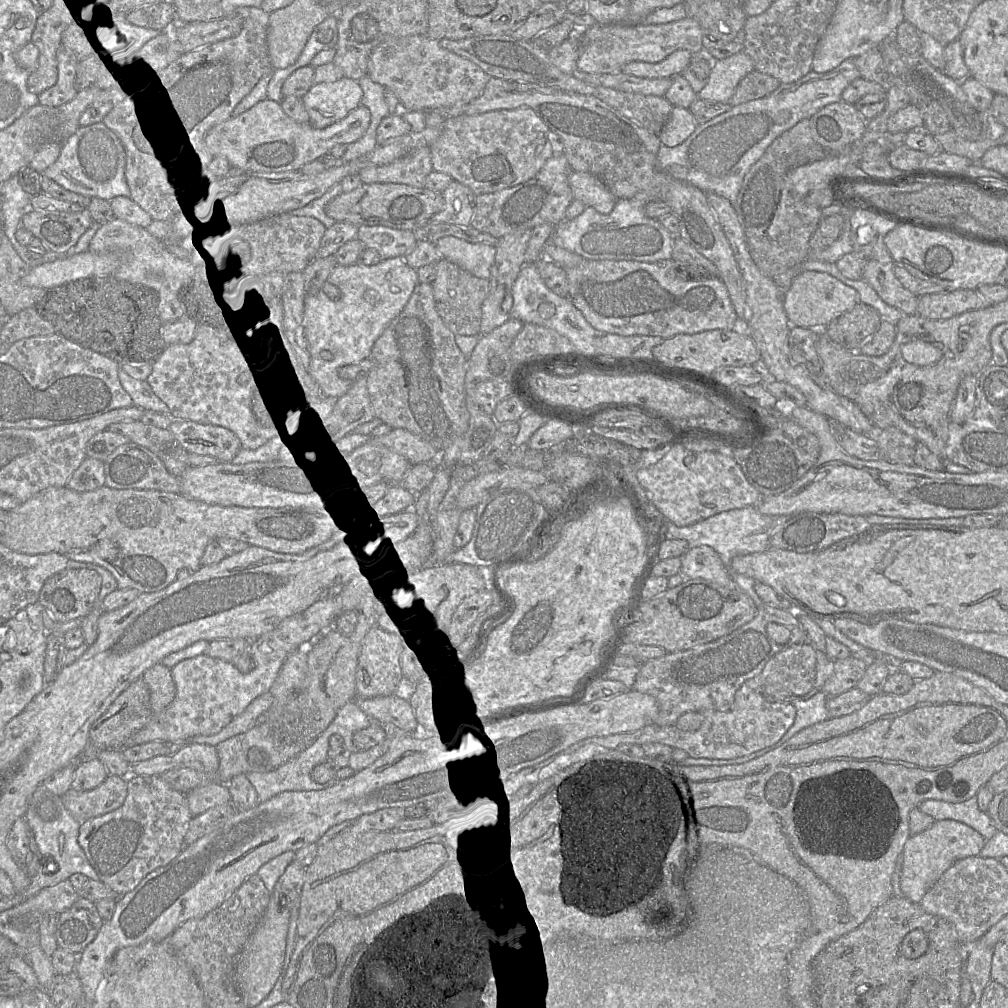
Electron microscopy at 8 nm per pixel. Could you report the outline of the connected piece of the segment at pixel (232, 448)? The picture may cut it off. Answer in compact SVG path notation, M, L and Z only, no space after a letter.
M172 419L169 430L189 454L213 456L222 463L231 462L242 448L238 436L222 426Z

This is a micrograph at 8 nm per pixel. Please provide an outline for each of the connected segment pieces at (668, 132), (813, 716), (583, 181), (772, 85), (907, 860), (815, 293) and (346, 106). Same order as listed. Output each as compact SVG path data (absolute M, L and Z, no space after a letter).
M673 106L658 137L661 144L676 147L682 144L695 131L696 127L697 123L689 109Z
M821 690L807 700L794 701L793 705L796 708L795 721L783 737L772 745L772 750L780 747L802 729L828 719L827 700L828 696Z
M571 171L569 184L573 199L581 200L601 214L609 214L618 200L602 181L590 173Z
M753 70L738 83L728 105L733 107L763 98L776 90L780 84L780 81L776 78Z
M951 819L938 820L927 830L911 835L902 851L903 863L900 886L902 896L914 903L920 903L929 889L956 861L978 856L986 839L972 827Z
M801 271L782 294L783 309L791 326L823 329L832 320L852 309L859 302L855 289L827 273Z
M341 77L334 82L313 84L302 97L315 128L325 128L343 118L360 106L363 91L357 80Z

